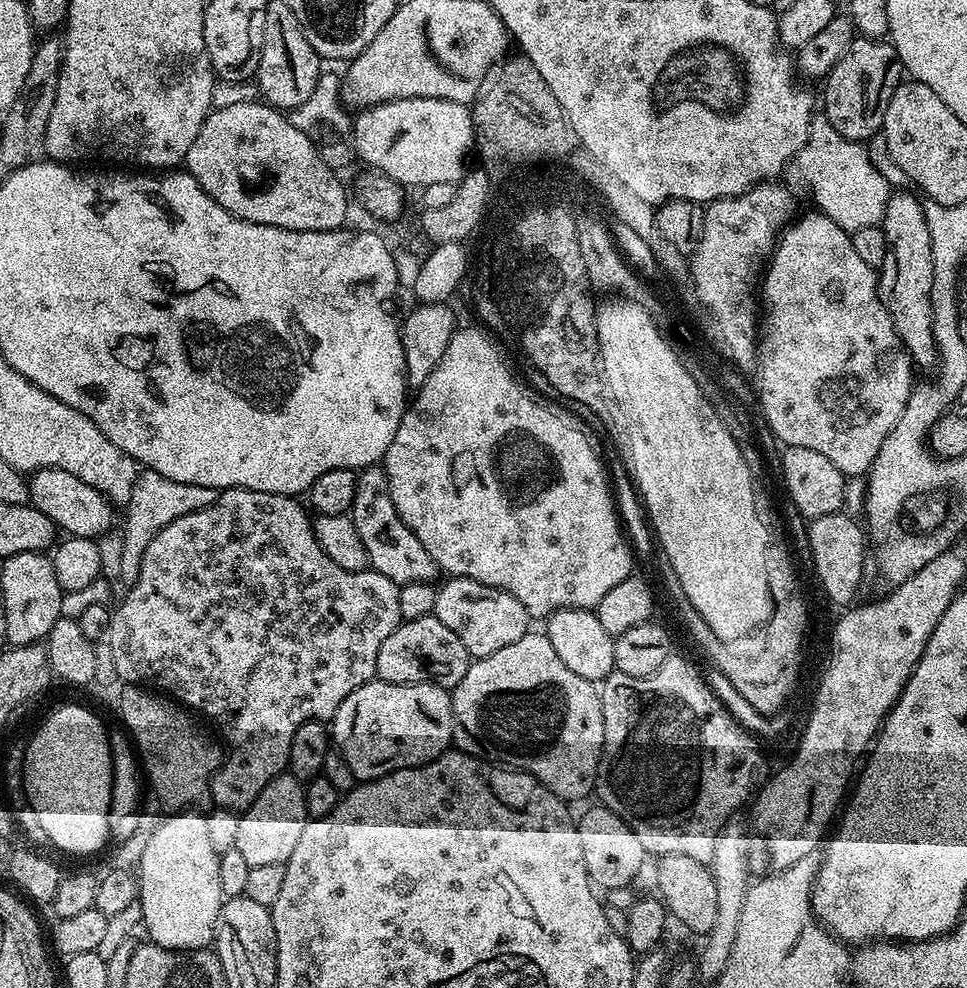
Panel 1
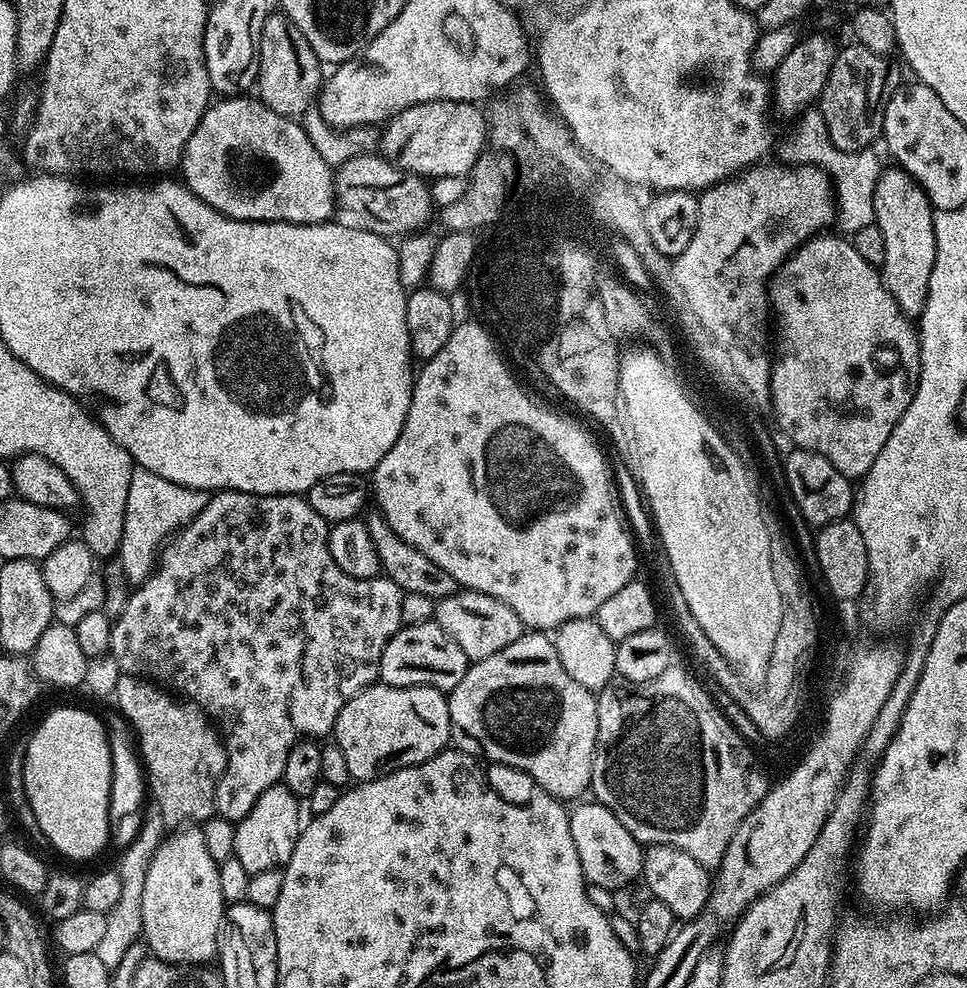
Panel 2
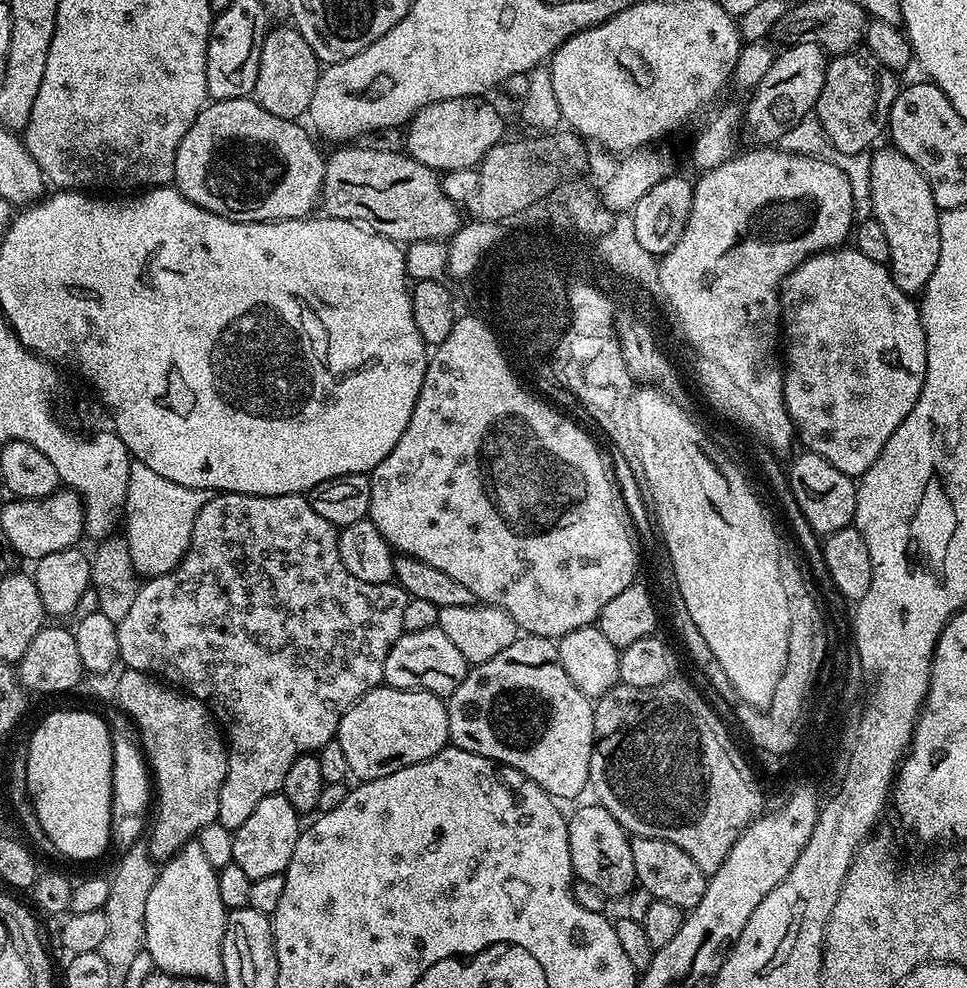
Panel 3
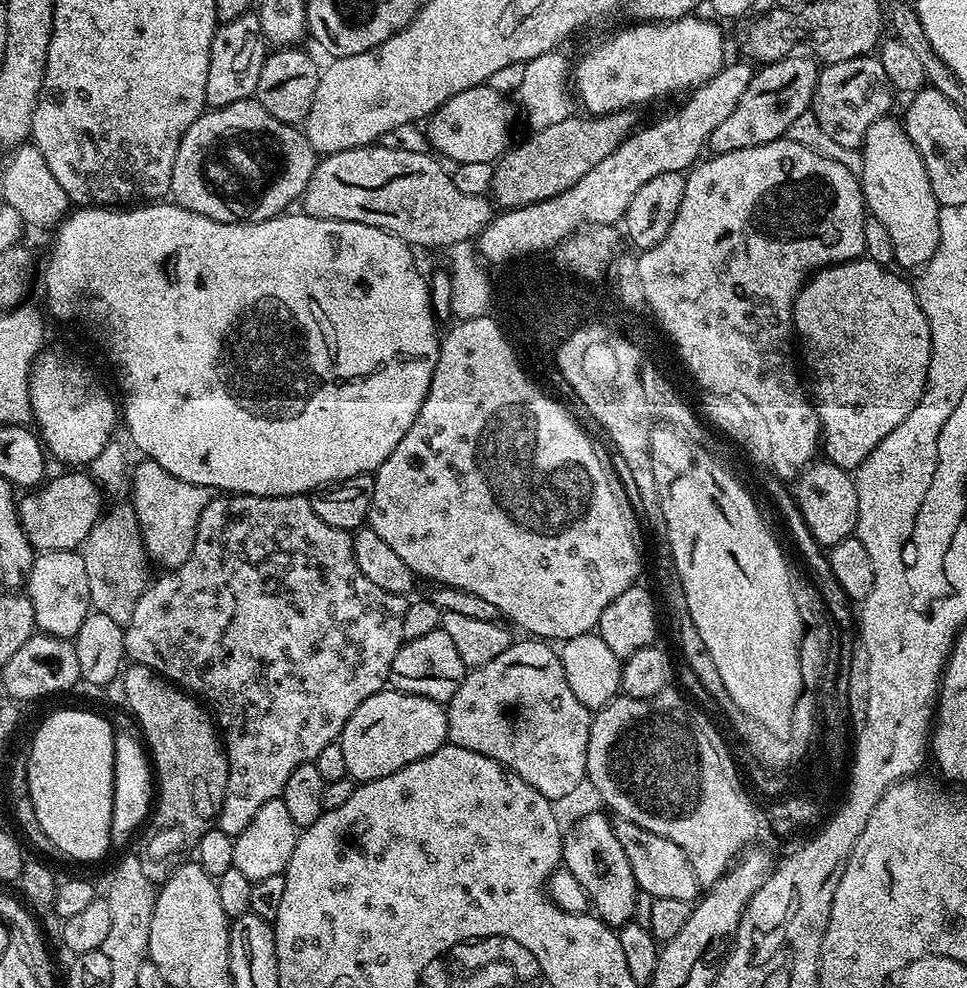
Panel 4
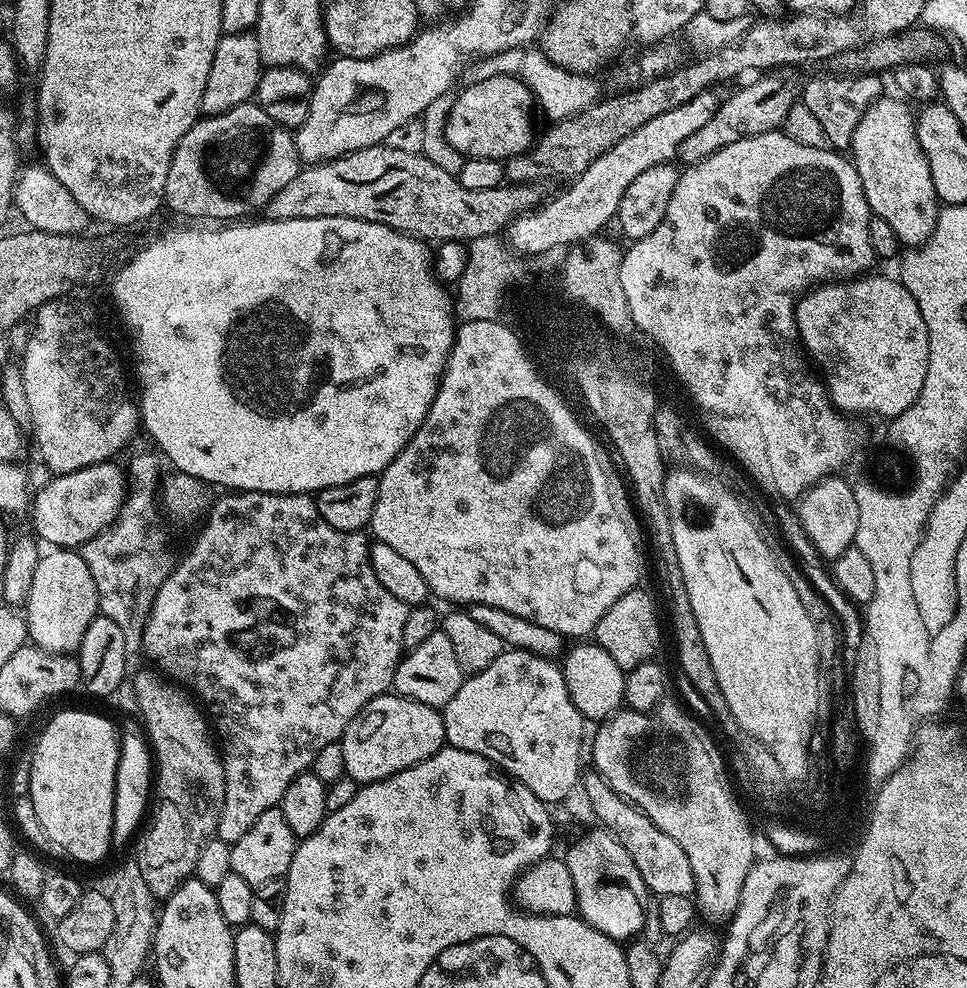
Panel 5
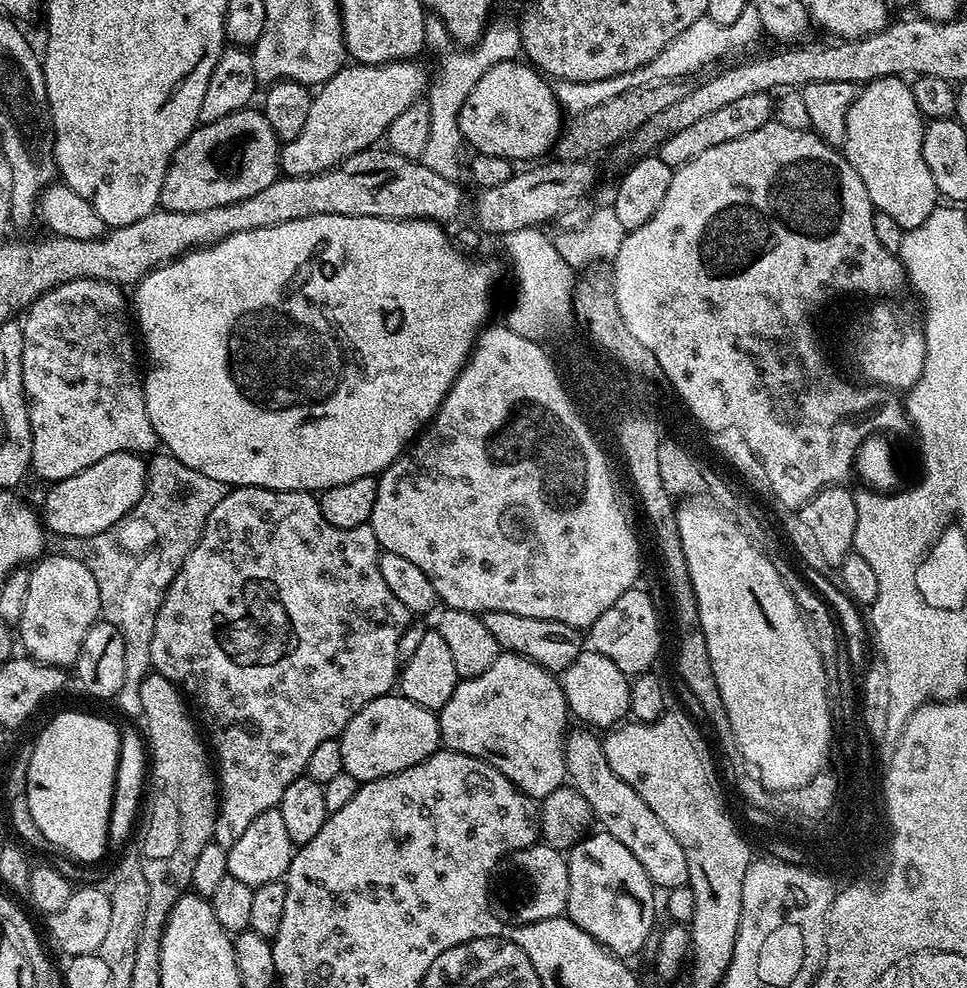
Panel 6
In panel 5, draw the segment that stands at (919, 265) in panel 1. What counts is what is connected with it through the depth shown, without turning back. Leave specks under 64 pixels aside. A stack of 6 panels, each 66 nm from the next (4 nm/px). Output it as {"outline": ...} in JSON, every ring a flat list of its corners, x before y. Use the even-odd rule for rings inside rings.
{"outline":[[888,94,881,95,869,106,866,114,862,114,862,122,858,122,858,130,854,130,850,159,858,170,869,213,888,223,894,234,898,234,901,245,919,246,931,238,941,205,936,198,934,178,930,178,930,162,926,162,926,154,916,137,916,116,903,99,897,99]]}

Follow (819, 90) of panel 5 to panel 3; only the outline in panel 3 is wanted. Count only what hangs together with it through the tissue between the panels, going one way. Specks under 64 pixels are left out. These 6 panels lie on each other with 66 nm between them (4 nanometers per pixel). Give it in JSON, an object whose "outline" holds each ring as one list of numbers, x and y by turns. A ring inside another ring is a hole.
{"outline":[[867,50,842,52,829,59,826,82,822,82,822,94,818,94,814,115,818,118,818,122,822,122,822,130,826,130,832,147,837,148,844,156,858,156,867,153,877,143,875,140,880,135,882,137,885,135,888,115,898,91,895,78,897,77,894,72,878,62,878,59]]}

